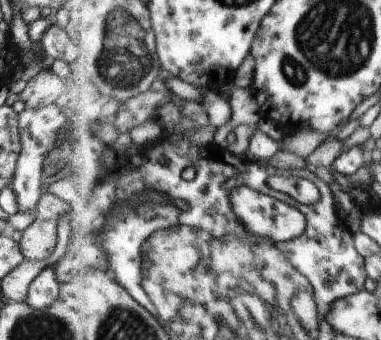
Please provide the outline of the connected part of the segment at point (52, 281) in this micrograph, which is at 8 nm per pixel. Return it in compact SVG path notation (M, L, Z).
M53 264L47 265L28 286L25 302L35 310L47 308L57 298L60 285Z

